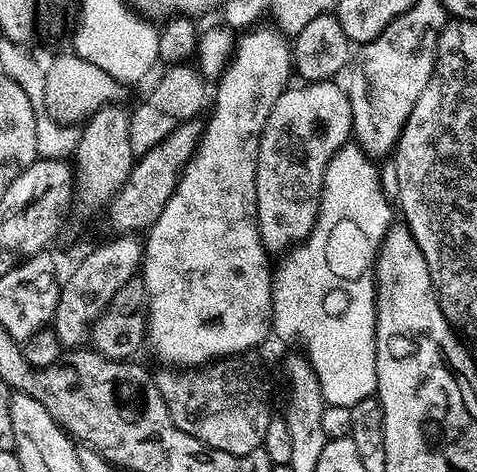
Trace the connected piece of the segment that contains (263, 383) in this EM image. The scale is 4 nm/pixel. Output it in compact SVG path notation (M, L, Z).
M226 357L216 360L208 365L198 366L196 369L161 369L165 371L156 372L155 382L159 393L163 397L163 401L167 401L167 413L169 419L179 429L183 429L183 433L187 433L191 438L198 439L206 447L211 449L219 449L223 453L231 453L232 455L246 455L252 451L262 450L265 434L267 433L267 425L271 418L269 412L269 383L265 380L265 375L261 372L261 367L255 360L249 359L253 357Z

